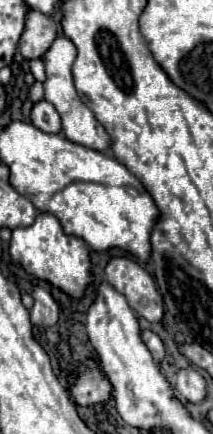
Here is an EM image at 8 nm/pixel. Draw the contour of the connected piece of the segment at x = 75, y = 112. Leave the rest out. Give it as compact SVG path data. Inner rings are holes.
M56 38L54 44L50 46L50 50L44 56L44 64L46 64L46 82L44 82L44 92L46 92L46 100L50 104L54 104L54 108L58 110L60 118L62 118L62 132L70 142L82 144L82 146L90 146L92 150L98 152L106 152L110 150L110 136L104 130L104 126L94 118L92 110L80 100L76 88L74 88L74 80L72 80L72 64L76 60L76 46L68 40L68 38Z

